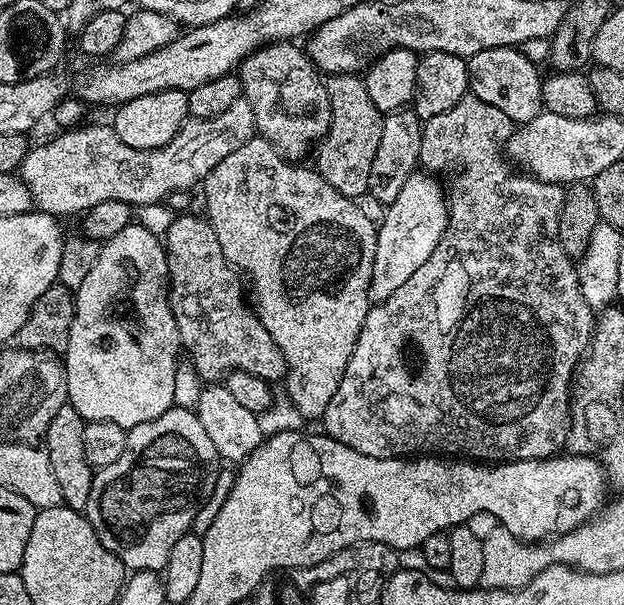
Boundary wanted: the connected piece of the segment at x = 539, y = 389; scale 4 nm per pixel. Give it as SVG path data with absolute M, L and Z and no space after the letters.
M465 96L461 103L449 107L449 111L441 115L433 115L433 119L422 122L422 126L419 165L431 175L455 173L451 177L451 189L449 185L447 226L433 255L429 255L429 259L425 259L425 263L421 263L421 267L413 271L413 279L397 287L397 291L393 291L389 299L372 304L368 309L361 335L357 339L357 347L353 347L353 355L347 360L345 373L341 375L337 395L329 399L329 407L325 407L323 412L322 432L334 441L345 443L345 447L353 447L353 451L370 457L411 459L416 455L446 455L451 459L474 459L479 463L541 461L545 457L554 457L567 444L567 430L571 428L570 388L575 370L591 344L596 319L589 303L585 303L585 295L581 295L579 290L576 262L565 255L559 242L559 216L564 186L538 181L536 177L513 167L505 156L505 146L512 135L513 122L509 115L482 99Z

